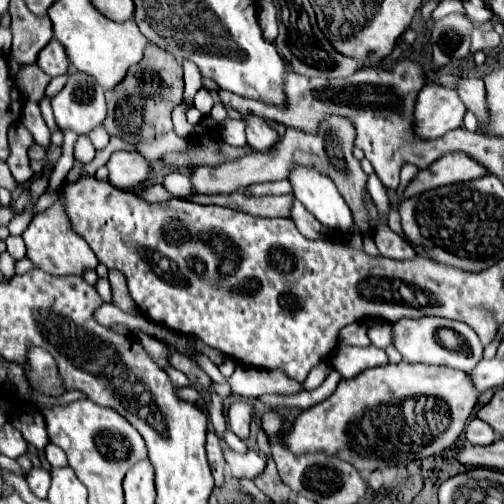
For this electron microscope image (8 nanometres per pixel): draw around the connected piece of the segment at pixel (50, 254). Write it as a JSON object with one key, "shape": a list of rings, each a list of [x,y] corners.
{"shape":[[[56,200],[48,210],[36,214],[32,218],[30,226],[24,230],[22,238],[26,242],[28,260],[32,260],[32,264],[36,268],[40,268],[52,276],[84,276],[86,270],[94,270],[98,266],[98,260],[96,260],[94,252],[90,250],[90,246],[84,240],[80,240],[80,236],[76,236],[76,232],[72,232],[60,200]]]}

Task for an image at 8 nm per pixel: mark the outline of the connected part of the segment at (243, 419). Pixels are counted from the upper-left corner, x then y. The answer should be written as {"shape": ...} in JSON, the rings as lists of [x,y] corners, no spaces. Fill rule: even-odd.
{"shape":[[[236,400],[228,412],[226,412],[226,418],[228,418],[228,424],[230,424],[230,430],[246,440],[250,436],[250,424],[252,424],[252,418],[254,418],[254,406],[250,402],[244,402],[244,400]]]}

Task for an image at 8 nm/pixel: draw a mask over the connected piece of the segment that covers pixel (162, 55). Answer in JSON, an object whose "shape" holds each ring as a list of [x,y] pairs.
{"shape":[[[148,44],[140,64],[128,70],[128,76],[116,88],[106,92],[108,116],[104,128],[110,136],[118,136],[126,142],[140,142],[142,138],[154,138],[172,130],[172,110],[182,102],[184,94],[184,70],[182,64],[156,44]]]}

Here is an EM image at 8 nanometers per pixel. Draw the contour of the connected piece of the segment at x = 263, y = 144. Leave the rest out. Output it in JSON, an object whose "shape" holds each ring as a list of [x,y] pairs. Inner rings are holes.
{"shape":[[[246,116],[248,128],[246,128],[246,138],[248,144],[254,146],[258,152],[268,152],[268,148],[274,148],[276,140],[280,140],[280,134],[268,126],[262,118],[256,116]]]}

